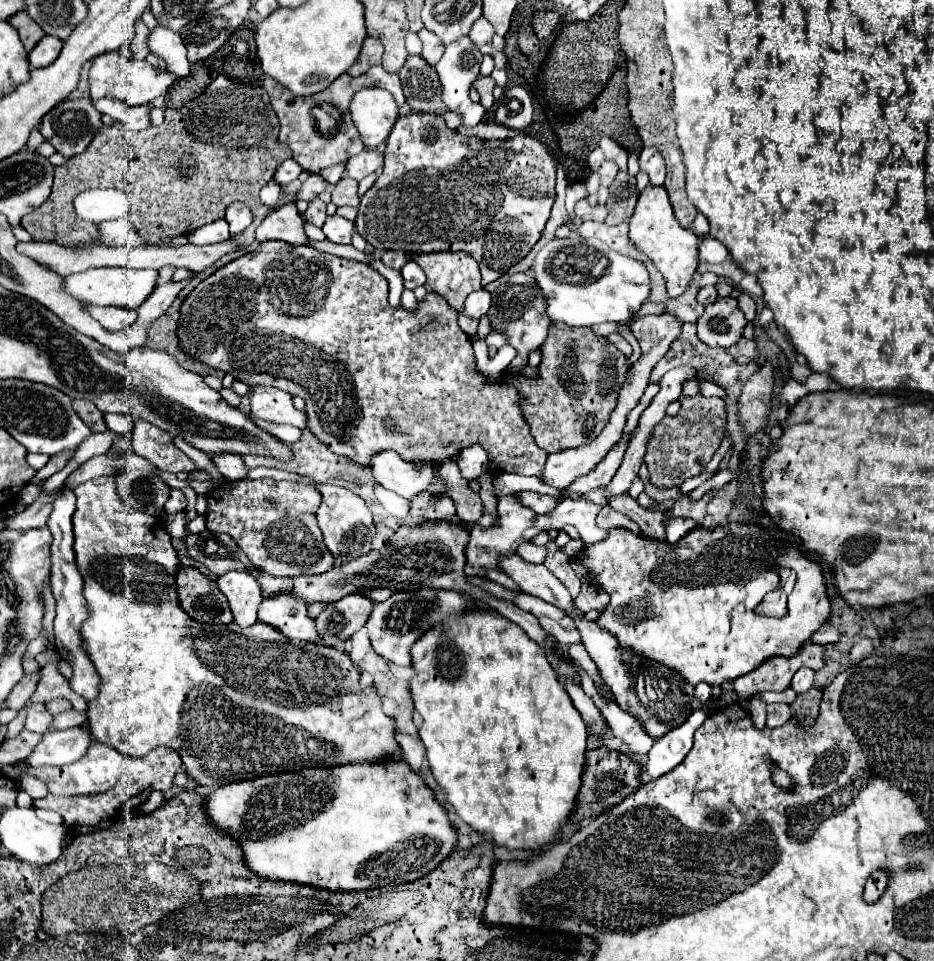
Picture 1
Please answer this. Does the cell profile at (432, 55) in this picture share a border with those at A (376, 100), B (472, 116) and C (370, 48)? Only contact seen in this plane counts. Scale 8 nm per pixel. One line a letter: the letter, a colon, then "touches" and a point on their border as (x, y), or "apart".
A: apart
B: touches (440, 57)
C: apart

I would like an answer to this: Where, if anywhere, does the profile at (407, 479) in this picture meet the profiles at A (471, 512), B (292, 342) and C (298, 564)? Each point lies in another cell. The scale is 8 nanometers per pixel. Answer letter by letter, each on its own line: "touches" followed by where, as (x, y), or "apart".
A: touches (442, 481)
B: touches (392, 450)
C: apart

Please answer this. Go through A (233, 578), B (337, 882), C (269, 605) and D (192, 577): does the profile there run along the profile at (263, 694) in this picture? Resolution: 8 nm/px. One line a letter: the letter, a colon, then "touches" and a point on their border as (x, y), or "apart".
A: touches (241, 626)
B: touches (314, 767)
C: touches (287, 635)
D: touches (180, 603)

